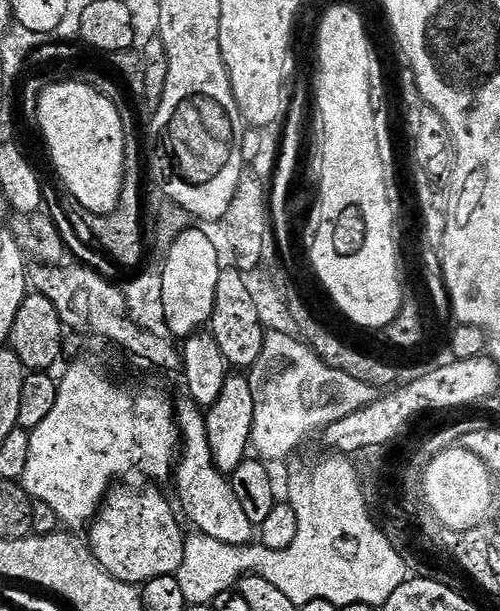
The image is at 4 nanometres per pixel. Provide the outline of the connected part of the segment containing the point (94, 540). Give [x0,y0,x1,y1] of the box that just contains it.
[87,488,187,586]

